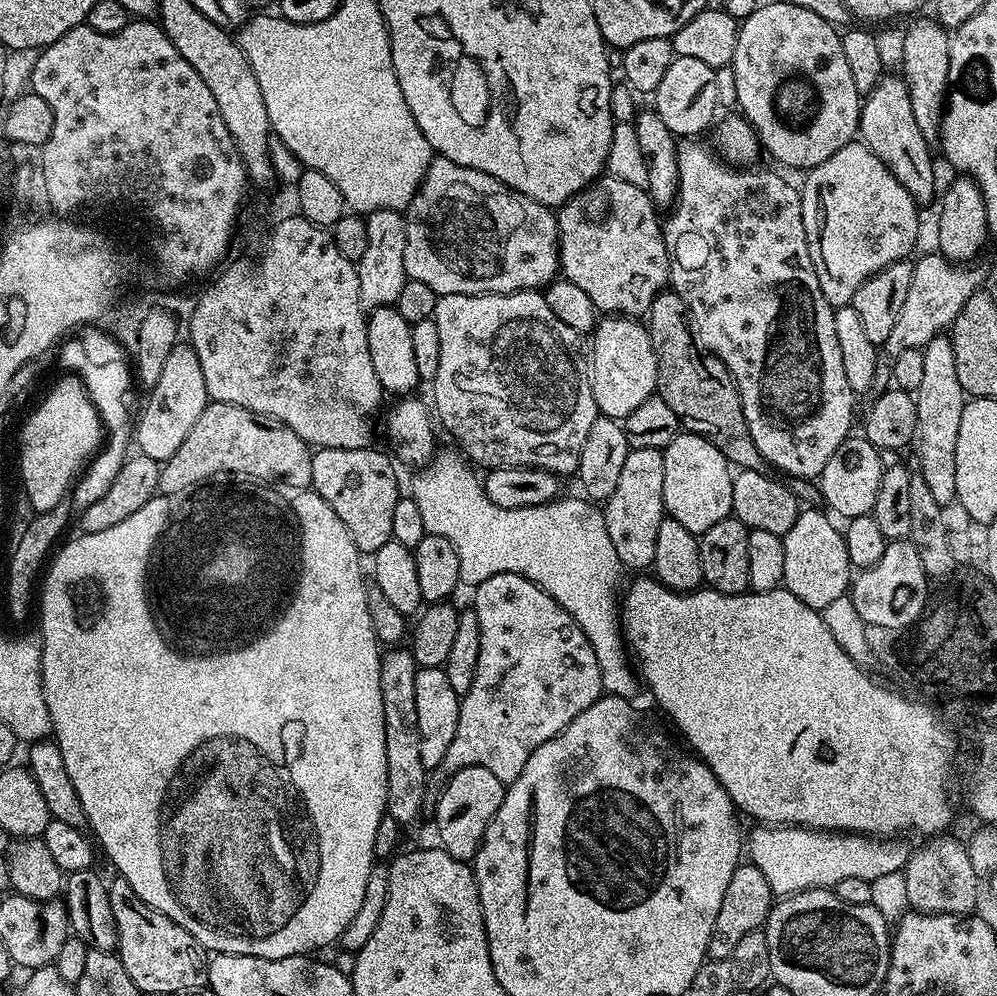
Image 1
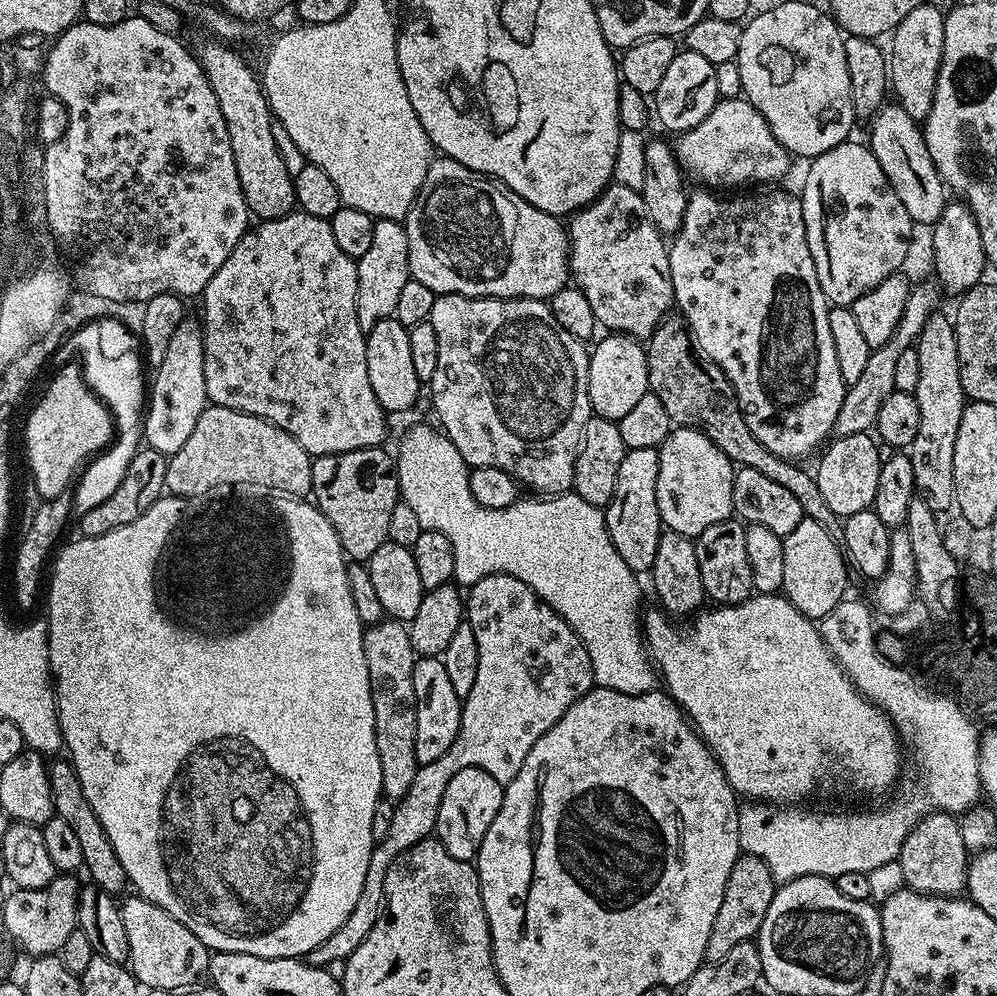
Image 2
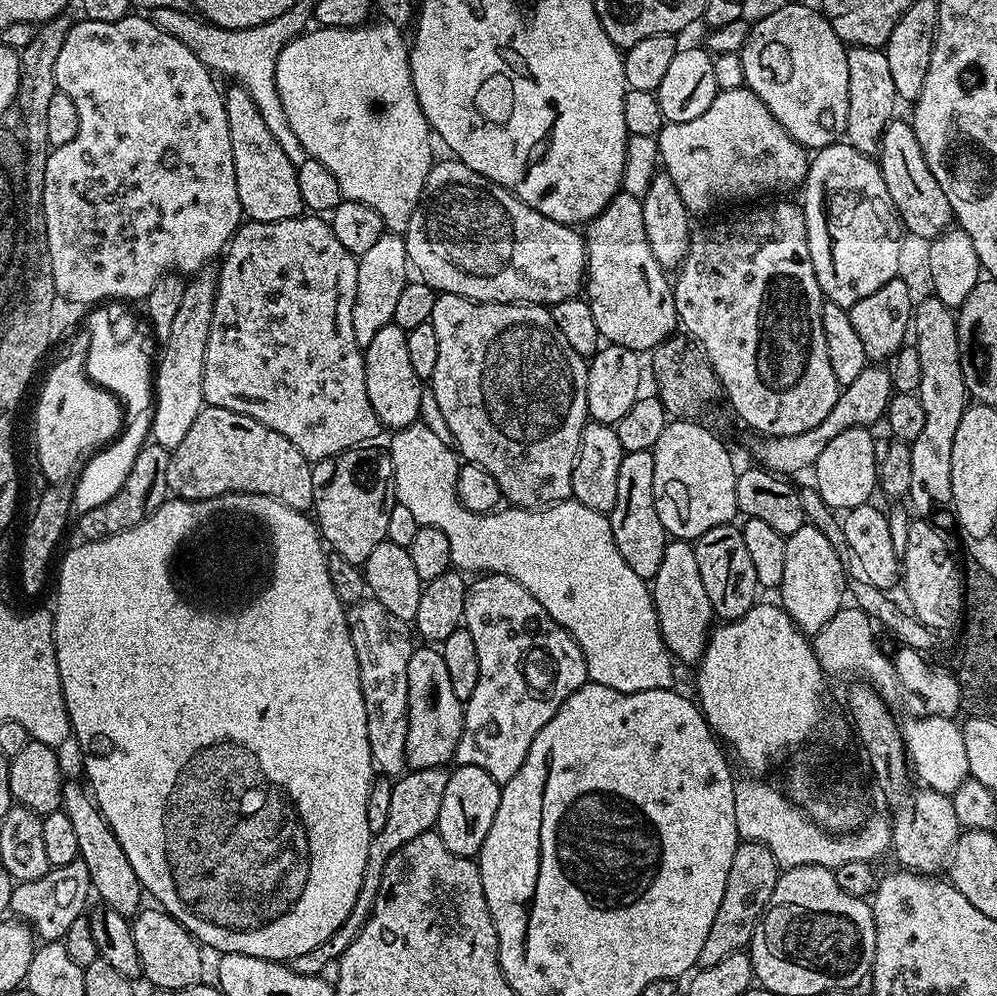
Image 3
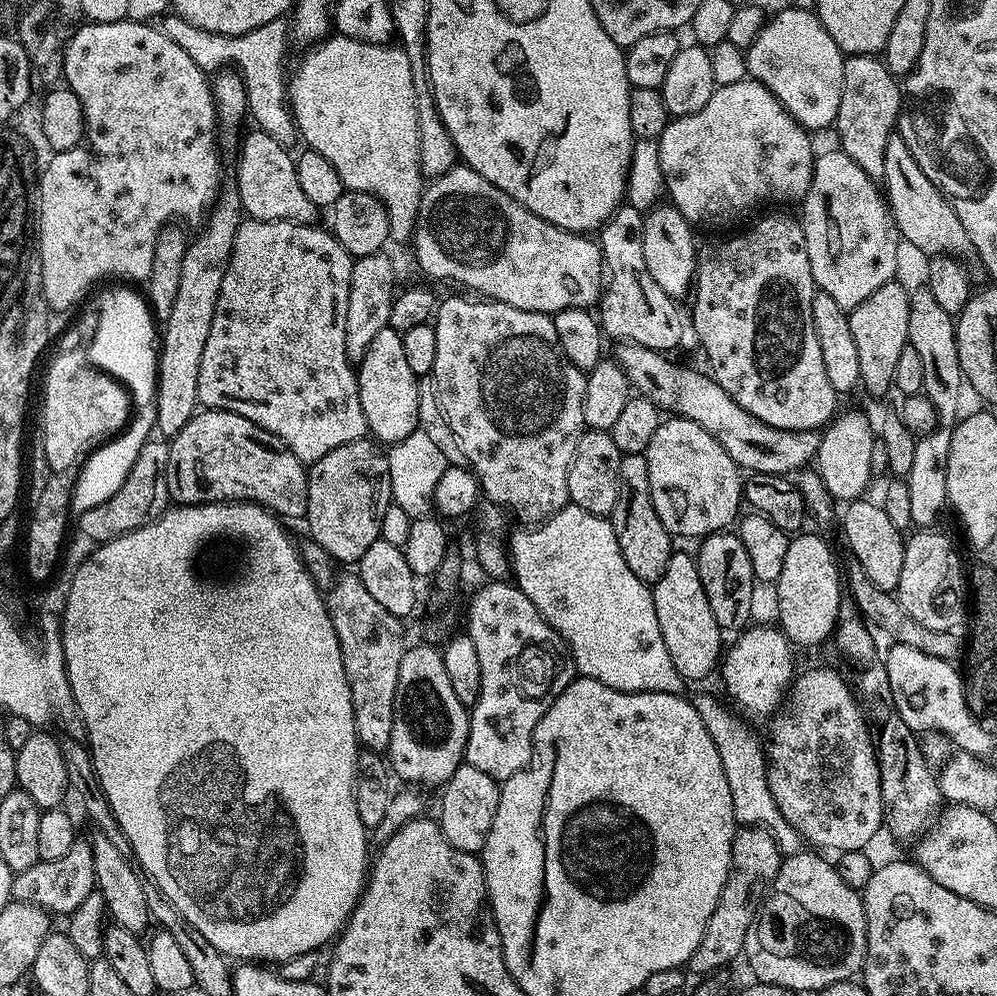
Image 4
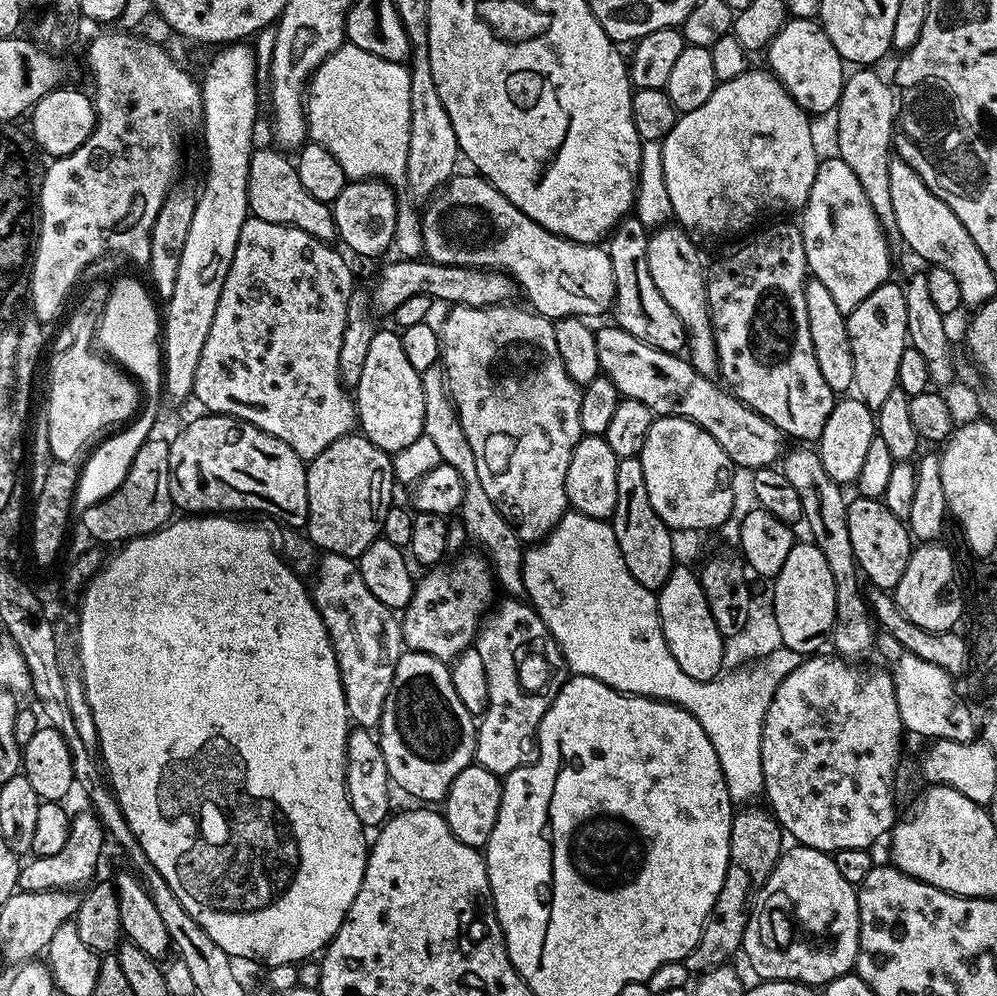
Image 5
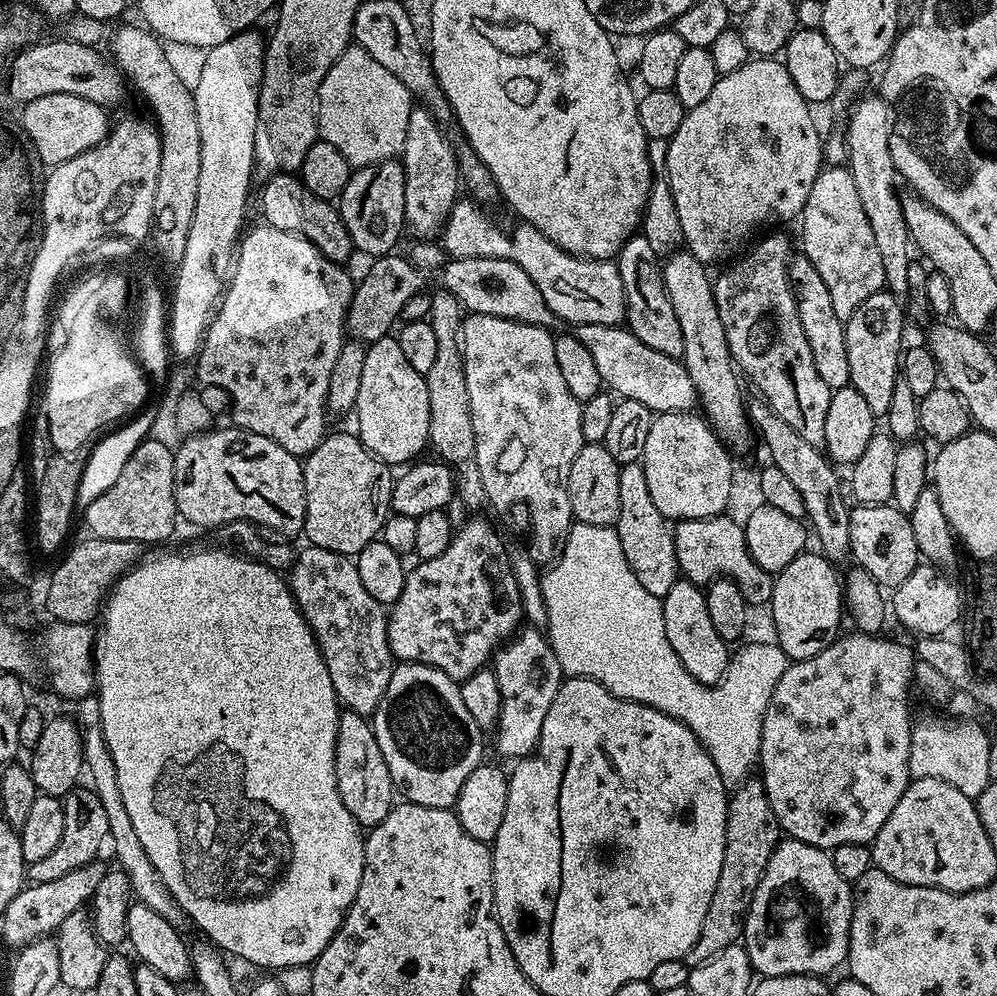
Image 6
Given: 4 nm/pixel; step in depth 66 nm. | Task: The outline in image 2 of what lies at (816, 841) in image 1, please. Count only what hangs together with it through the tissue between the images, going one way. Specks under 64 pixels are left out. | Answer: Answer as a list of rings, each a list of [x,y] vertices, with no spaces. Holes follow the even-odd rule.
[[[748,802],[738,814],[738,838],[741,853],[762,858],[770,866],[770,874],[777,882],[802,878],[803,876],[826,876],[863,872],[876,874],[887,864],[895,865],[910,830],[920,819],[922,812],[912,804],[892,804],[881,812],[852,812],[843,816],[840,812],[803,812],[800,806],[777,806],[763,802]]]

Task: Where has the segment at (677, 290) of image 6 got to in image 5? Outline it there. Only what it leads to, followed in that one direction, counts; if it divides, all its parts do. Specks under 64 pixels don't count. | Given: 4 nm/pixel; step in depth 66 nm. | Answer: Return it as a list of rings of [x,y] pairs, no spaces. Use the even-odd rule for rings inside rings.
[[[660,226],[648,237],[648,265],[650,278],[654,278],[654,286],[658,286],[658,294],[666,298],[670,310],[678,314],[682,326],[689,336],[686,345],[687,359],[704,376],[717,375],[718,350],[712,329],[712,315],[708,305],[708,278],[706,264],[700,261],[697,241],[691,240],[683,228],[679,226]]]

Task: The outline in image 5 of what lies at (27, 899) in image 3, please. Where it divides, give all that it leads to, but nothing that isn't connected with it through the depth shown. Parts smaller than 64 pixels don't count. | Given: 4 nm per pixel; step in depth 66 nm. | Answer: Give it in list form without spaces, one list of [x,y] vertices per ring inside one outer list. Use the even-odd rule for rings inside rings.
[[[85,810],[70,819],[70,834],[58,854],[38,856],[29,859],[20,869],[19,891],[22,892],[67,892],[79,889],[79,884],[87,885],[93,879],[100,855],[106,845],[106,833],[95,812]],[[29,862],[29,864],[28,864]],[[89,879],[89,880],[88,880]],[[88,880],[88,881],[87,881]]]

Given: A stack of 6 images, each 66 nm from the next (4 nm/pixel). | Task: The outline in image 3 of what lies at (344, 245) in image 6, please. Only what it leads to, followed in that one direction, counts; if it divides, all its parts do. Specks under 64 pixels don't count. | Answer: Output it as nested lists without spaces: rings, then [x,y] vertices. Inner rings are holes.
[[[232,86],[224,92],[226,122],[230,122],[230,146],[234,150],[234,178],[238,182],[238,202],[248,220],[282,222],[286,218],[305,215],[302,194],[298,191],[297,165],[286,158],[282,146],[274,142],[274,134],[262,119],[262,110],[254,106],[247,90]]]

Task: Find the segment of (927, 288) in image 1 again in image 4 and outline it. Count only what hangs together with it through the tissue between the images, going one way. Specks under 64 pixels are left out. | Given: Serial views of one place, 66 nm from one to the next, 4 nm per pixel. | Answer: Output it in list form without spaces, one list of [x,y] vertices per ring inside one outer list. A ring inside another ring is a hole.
[[[637,344],[615,345],[614,359],[628,376],[628,383],[639,395],[652,400],[665,413],[690,422],[698,422],[730,454],[730,458],[748,474],[761,472],[775,476],[788,476],[807,469],[815,461],[821,433],[782,430],[754,418],[707,371],[695,372],[692,368],[679,368],[667,355]]]

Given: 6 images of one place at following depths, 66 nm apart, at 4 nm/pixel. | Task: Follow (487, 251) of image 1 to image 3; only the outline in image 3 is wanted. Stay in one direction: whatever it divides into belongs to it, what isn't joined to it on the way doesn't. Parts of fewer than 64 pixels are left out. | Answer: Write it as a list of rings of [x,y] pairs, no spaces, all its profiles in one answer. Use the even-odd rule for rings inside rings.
[[[447,158],[441,162],[433,163],[430,174],[426,178],[426,186],[422,190],[422,198],[414,210],[414,214],[408,223],[408,229],[402,234],[404,245],[408,251],[408,263],[414,269],[415,275],[435,288],[437,293],[449,292],[465,296],[468,300],[475,300],[478,304],[538,304],[541,306],[551,306],[563,300],[574,300],[581,295],[586,284],[586,265],[588,263],[588,249],[583,235],[580,236],[575,227],[571,224],[559,224],[554,222],[554,218],[546,218],[546,214],[538,214],[526,202],[522,202],[512,192],[507,192],[500,184],[495,184],[482,174],[470,170],[462,161],[455,158]]]

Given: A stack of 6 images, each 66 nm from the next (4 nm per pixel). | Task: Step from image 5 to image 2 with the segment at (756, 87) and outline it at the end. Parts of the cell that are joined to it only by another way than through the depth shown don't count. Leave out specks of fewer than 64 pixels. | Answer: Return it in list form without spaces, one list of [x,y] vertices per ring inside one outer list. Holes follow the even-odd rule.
[[[743,98],[717,100],[714,110],[698,126],[675,137],[674,151],[681,169],[689,177],[697,176],[704,183],[701,185],[712,190],[736,190],[739,184],[771,185],[771,180],[780,180],[787,174],[790,161],[790,154],[774,138],[766,118]]]

